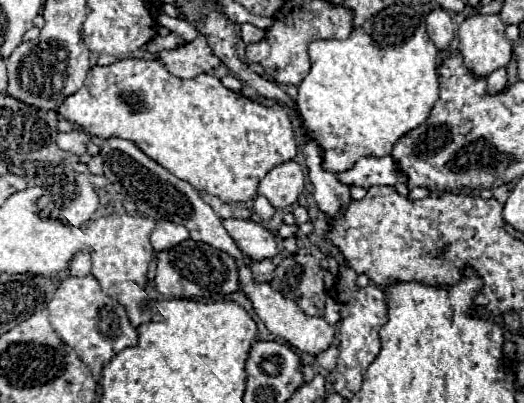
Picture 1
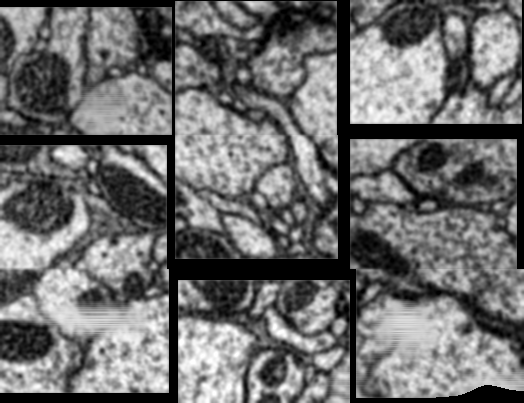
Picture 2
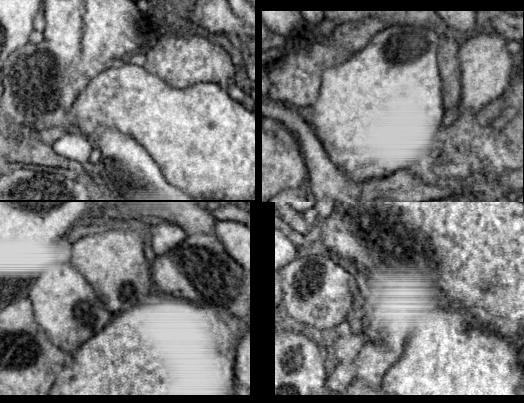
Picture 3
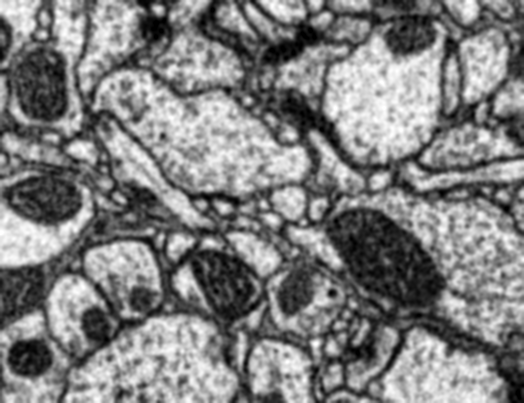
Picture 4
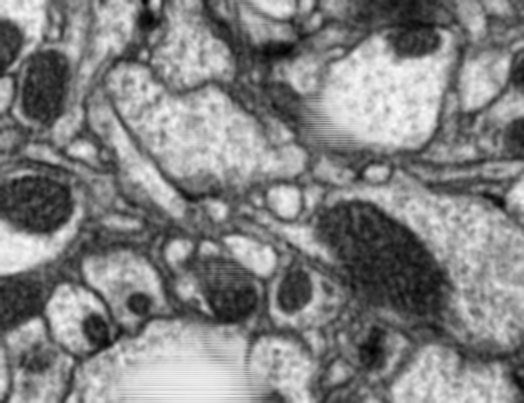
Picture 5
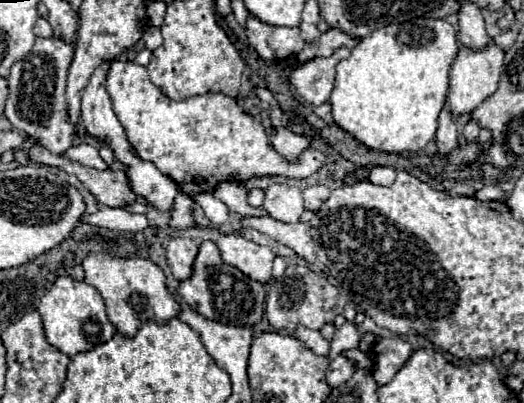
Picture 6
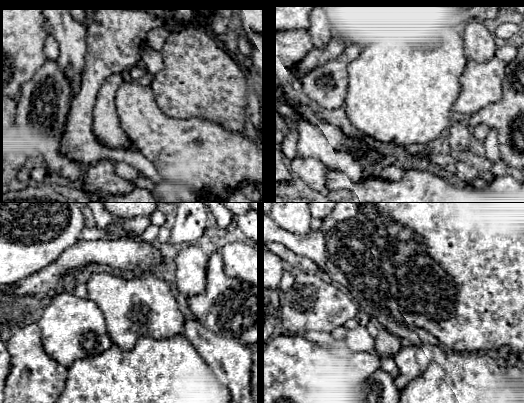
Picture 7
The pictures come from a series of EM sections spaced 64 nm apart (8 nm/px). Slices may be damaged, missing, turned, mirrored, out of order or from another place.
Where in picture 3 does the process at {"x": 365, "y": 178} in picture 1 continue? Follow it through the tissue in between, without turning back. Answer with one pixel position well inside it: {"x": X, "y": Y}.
{"x": 402, "y": 187}

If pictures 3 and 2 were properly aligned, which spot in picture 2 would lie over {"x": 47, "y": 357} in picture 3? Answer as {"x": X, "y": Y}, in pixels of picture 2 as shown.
{"x": 56, "y": 348}

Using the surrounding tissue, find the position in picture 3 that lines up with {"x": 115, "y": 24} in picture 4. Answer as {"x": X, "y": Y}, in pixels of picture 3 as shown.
{"x": 106, "y": 23}

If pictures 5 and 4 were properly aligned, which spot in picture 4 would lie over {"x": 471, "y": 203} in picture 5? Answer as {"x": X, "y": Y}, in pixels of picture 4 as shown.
{"x": 478, "y": 209}

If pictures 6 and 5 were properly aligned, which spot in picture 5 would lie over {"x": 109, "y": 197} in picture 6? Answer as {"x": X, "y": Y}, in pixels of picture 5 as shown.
{"x": 108, "y": 200}

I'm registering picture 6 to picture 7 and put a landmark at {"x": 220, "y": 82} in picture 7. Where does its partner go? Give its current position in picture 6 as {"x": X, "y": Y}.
{"x": 218, "y": 60}

